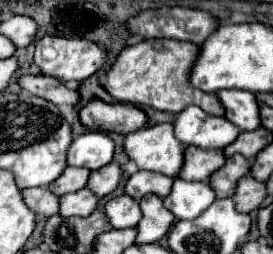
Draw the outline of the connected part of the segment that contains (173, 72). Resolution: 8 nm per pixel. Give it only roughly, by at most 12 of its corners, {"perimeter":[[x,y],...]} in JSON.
{"perimeter":[[171,38],[125,48],[103,88],[119,102],[225,116],[189,82],[199,46]]}

